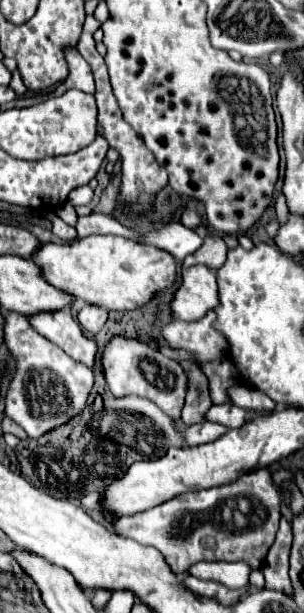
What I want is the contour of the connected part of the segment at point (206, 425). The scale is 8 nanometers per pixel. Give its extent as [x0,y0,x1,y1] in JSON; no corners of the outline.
[185,421,229,447]

